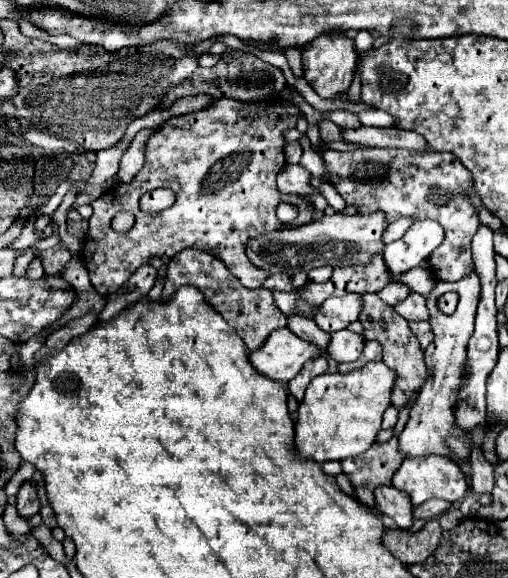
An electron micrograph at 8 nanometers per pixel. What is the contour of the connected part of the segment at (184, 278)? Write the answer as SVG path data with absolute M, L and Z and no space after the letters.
M185 250L185 252L179 252L173 260L169 260L161 300L171 300L173 292L179 286L185 286L185 284L195 284L201 290L201 294L205 296L209 306L213 306L225 318L225 322L231 328L235 328L235 332L243 338L243 342L247 344L247 348L251 352L261 348L261 344L265 344L267 336L273 330L277 330L281 326L287 326L287 318L275 306L271 290L265 290L265 288L249 290L249 288L245 288L237 278L231 278L225 264L221 264L221 260L217 260L209 252Z

